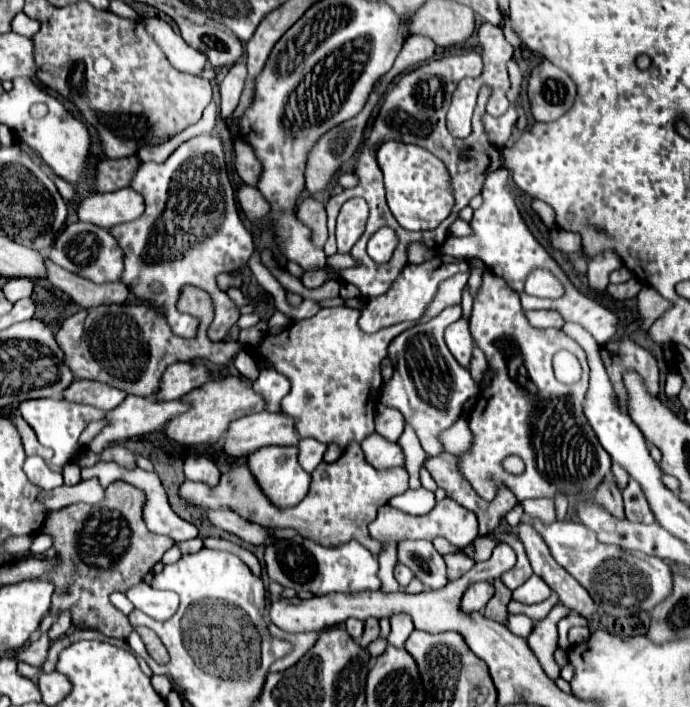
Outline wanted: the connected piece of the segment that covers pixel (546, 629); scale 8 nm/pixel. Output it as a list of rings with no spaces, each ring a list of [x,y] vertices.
[[[563,603],[555,605],[545,619],[541,619],[541,621],[535,623],[535,627],[533,627],[533,631],[531,631],[529,639],[527,639],[527,643],[529,643],[531,649],[539,647],[535,651],[535,655],[541,661],[541,667],[545,669],[545,673],[551,679],[559,677],[559,665],[553,659],[553,651],[557,649],[557,623],[563,617],[567,617],[567,615],[569,615],[569,609]]]

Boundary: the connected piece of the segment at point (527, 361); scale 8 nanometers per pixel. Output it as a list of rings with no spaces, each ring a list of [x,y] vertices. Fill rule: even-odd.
[[[489,275],[489,301],[477,299],[475,301],[475,343],[483,349],[489,369],[495,371],[491,385],[481,391],[481,403],[473,405],[469,411],[469,429],[473,433],[473,441],[469,451],[459,455],[459,471],[471,483],[475,493],[481,499],[493,501],[499,487],[507,487],[513,491],[517,501],[525,499],[539,499],[539,497],[553,497],[555,493],[565,495],[579,495],[591,493],[597,489],[601,479],[611,473],[611,459],[605,449],[599,445],[595,433],[587,425],[583,417],[583,395],[587,391],[589,381],[589,367],[585,361],[585,353],[577,341],[567,337],[561,329],[535,329],[523,315],[519,295],[507,287],[501,277]],[[557,351],[571,351],[583,365],[583,379],[575,385],[563,385],[555,379],[551,359]],[[507,455],[519,455],[525,461],[523,475],[509,475],[503,471],[501,461]]]

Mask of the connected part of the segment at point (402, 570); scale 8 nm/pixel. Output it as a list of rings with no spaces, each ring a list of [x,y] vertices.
[[[397,563],[397,567],[395,567],[395,579],[399,581],[401,589],[405,589],[405,587],[409,585],[409,581],[413,579],[413,571],[411,571],[409,567],[405,567],[405,565]]]

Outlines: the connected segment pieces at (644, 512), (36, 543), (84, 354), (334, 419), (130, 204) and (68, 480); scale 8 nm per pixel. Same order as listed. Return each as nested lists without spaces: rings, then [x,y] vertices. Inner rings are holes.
[[[629,481],[629,485],[623,489],[623,501],[625,501],[625,517],[639,523],[655,523],[653,511],[649,509],[647,497],[641,491],[641,485],[637,481]]]
[[[41,533],[41,535],[37,535],[35,539],[33,539],[33,545],[31,545],[31,553],[33,555],[43,555],[49,547],[51,547],[51,537],[49,535],[45,535],[45,533]]]
[[[113,305],[91,307],[71,315],[57,331],[57,343],[65,351],[65,361],[79,379],[97,379],[101,383],[135,393],[141,397],[155,397],[161,387],[165,367],[177,361],[207,359],[213,363],[227,363],[239,349],[235,345],[217,345],[207,339],[207,333],[197,333],[193,339],[177,337],[163,311],[145,305]]]
[[[329,307],[321,309],[313,319],[303,319],[293,323],[293,329],[273,337],[267,335],[263,347],[253,351],[257,359],[267,359],[273,367],[291,381],[291,391],[281,399],[281,411],[297,421],[297,431],[301,437],[313,437],[325,445],[335,443],[347,449],[349,443],[361,443],[369,433],[375,431],[373,415],[375,401],[383,387],[381,361],[387,355],[389,343],[415,323],[397,323],[377,333],[365,333],[359,327],[361,313],[349,307]],[[311,323],[313,323],[313,343],[311,343]]]
[[[133,187],[117,189],[111,193],[97,193],[81,199],[77,205],[77,215],[81,221],[95,223],[99,227],[111,229],[113,225],[135,221],[145,211],[145,201],[141,193]]]
[[[75,463],[67,465],[62,474],[65,477],[65,485],[77,485],[81,481],[81,469]]]

